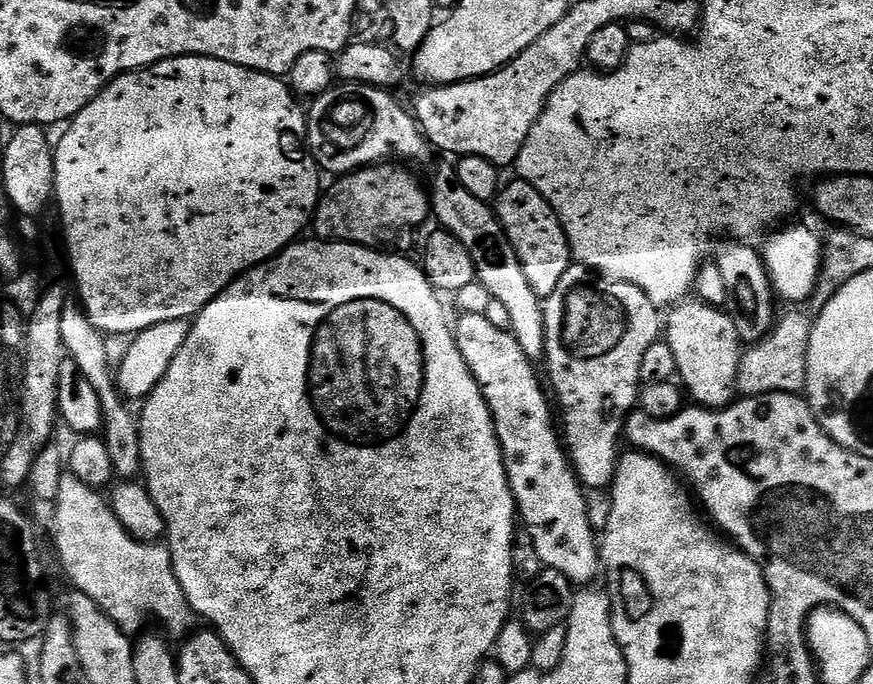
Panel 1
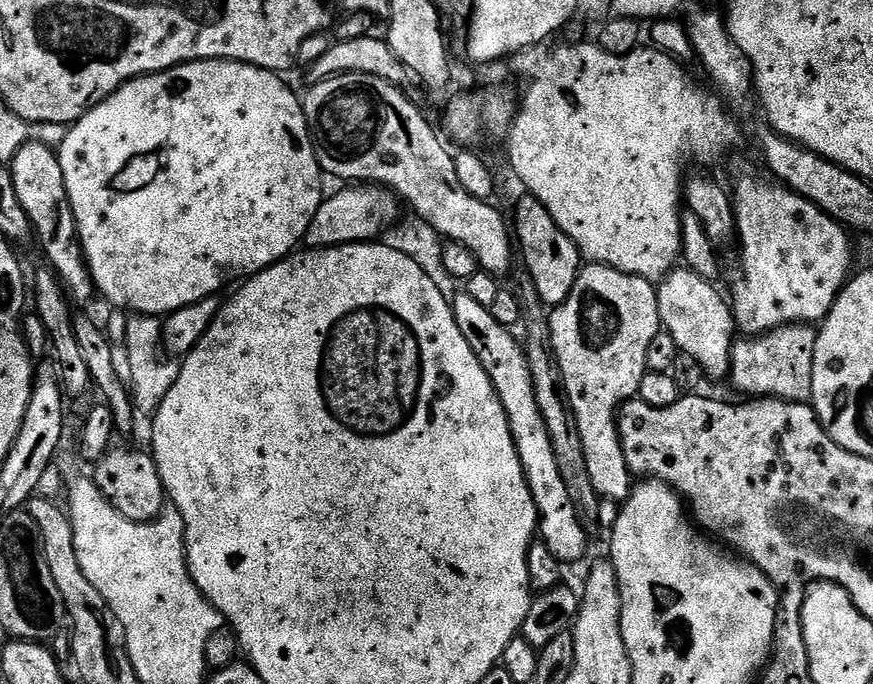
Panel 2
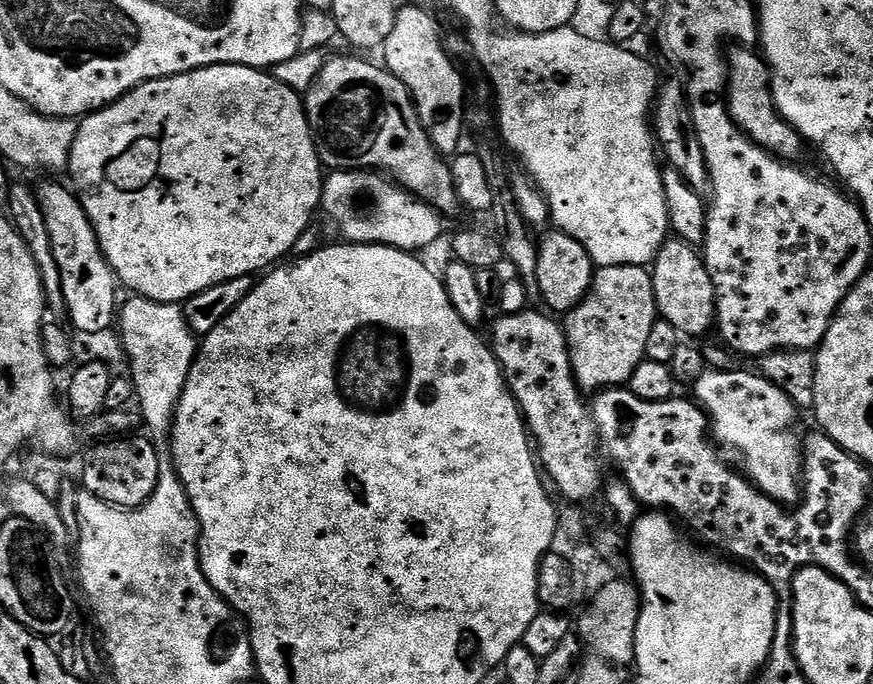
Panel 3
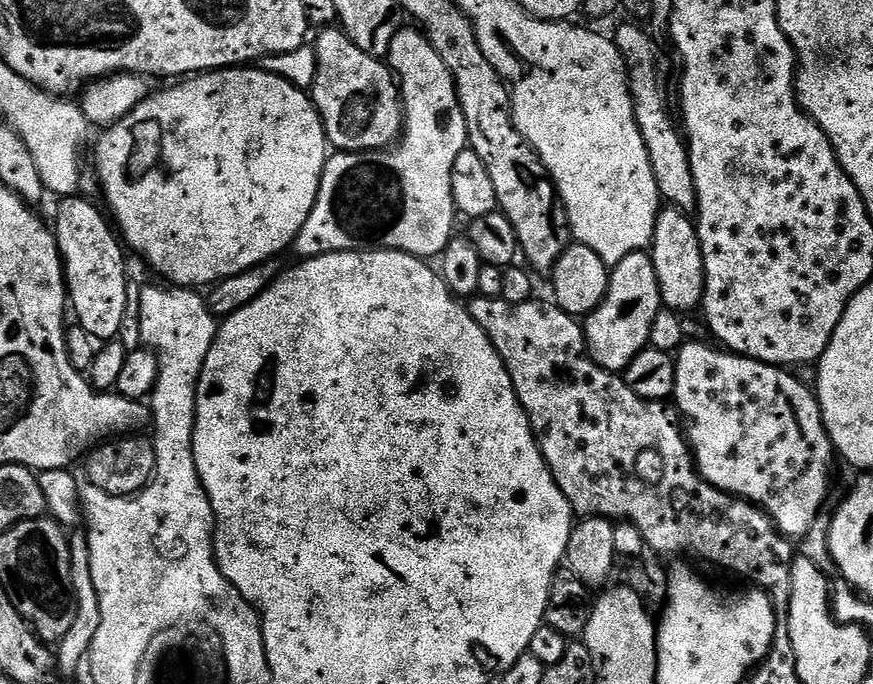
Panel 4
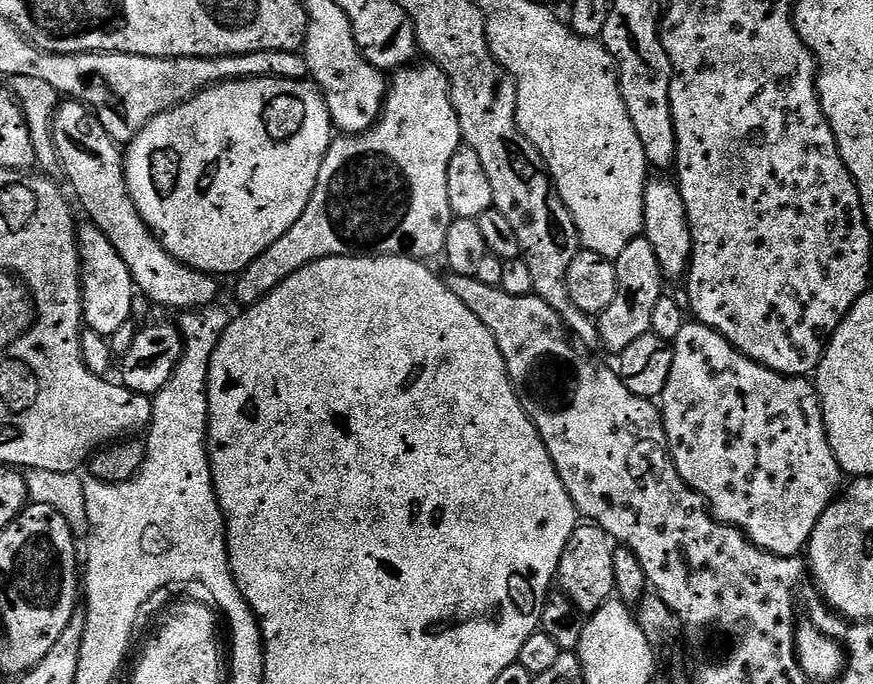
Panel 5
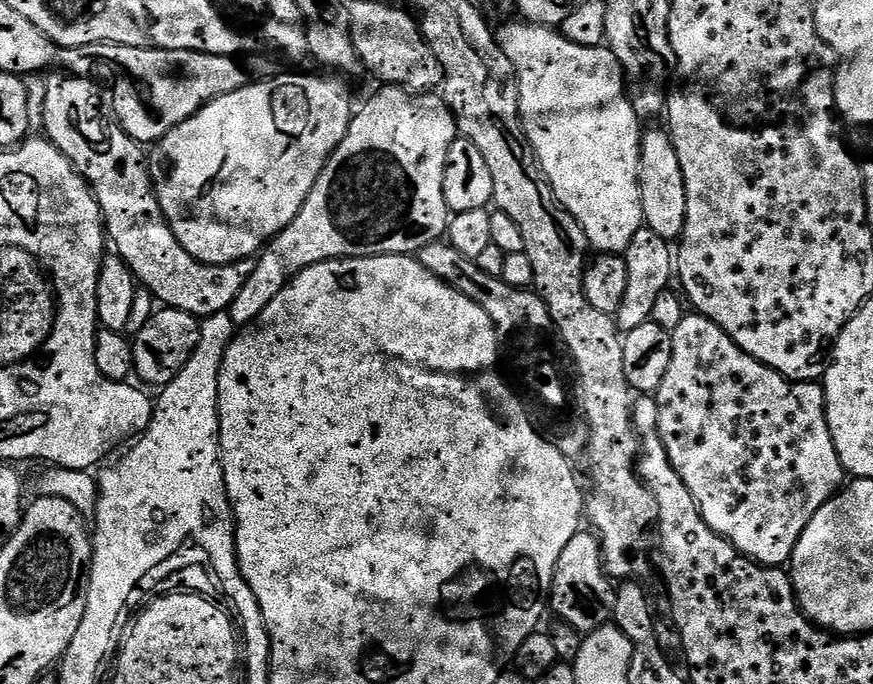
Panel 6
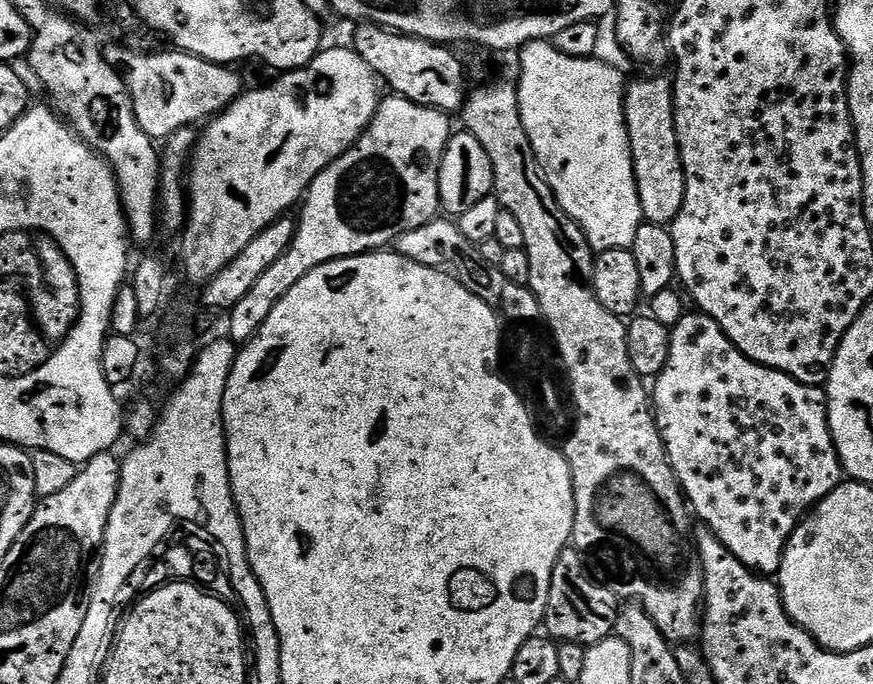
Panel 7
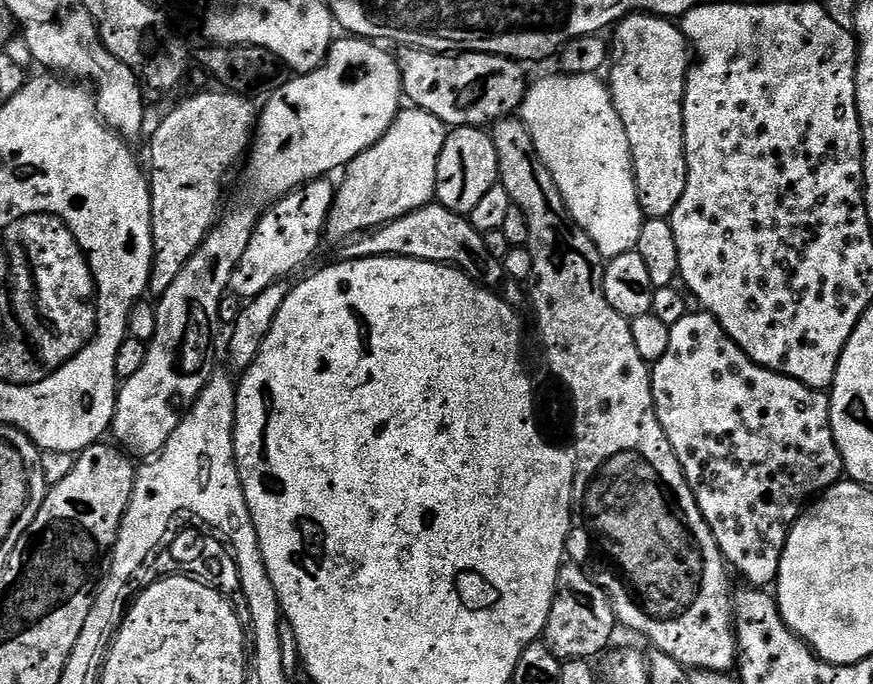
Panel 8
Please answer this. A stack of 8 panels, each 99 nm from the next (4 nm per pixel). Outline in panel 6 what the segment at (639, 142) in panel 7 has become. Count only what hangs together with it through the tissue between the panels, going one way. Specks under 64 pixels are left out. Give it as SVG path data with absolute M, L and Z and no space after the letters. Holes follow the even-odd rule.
M663 127L643 133L640 142L640 197L644 224L669 242L679 241L686 226L686 186L682 178L682 166L678 166L678 154L672 138Z

